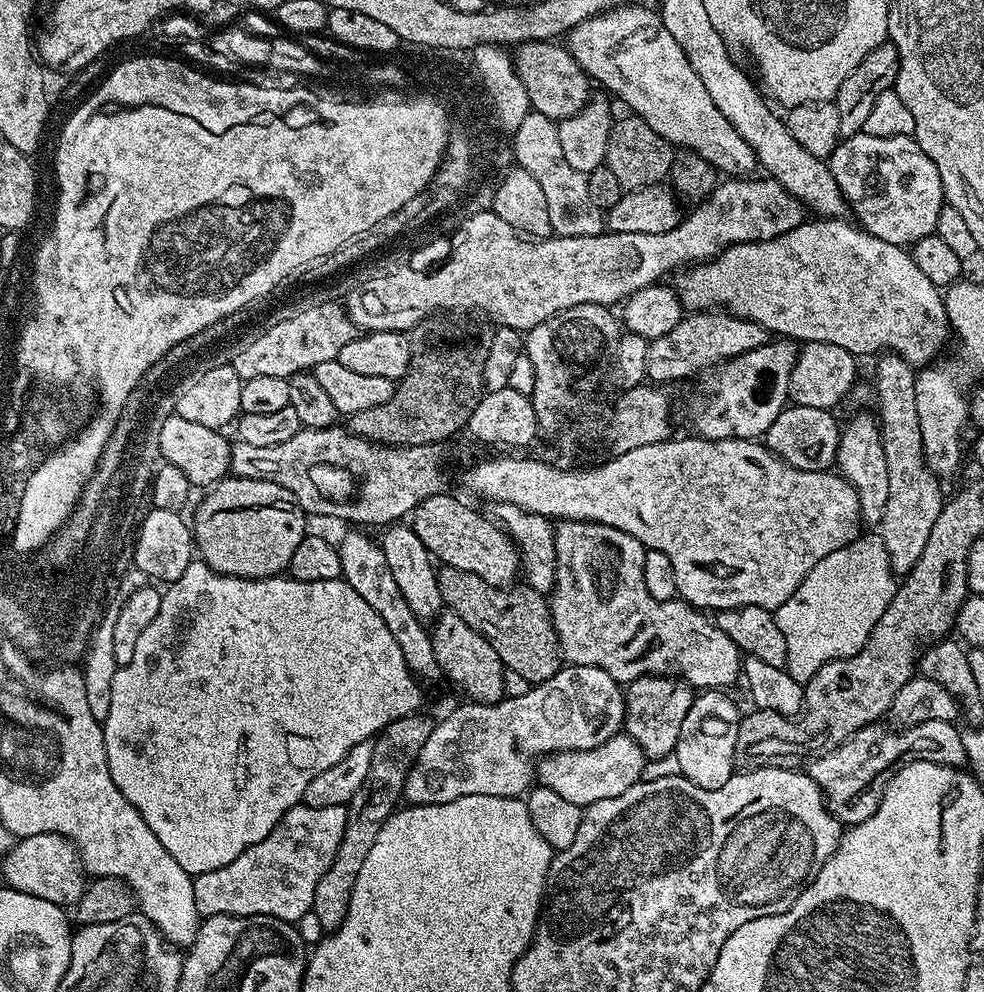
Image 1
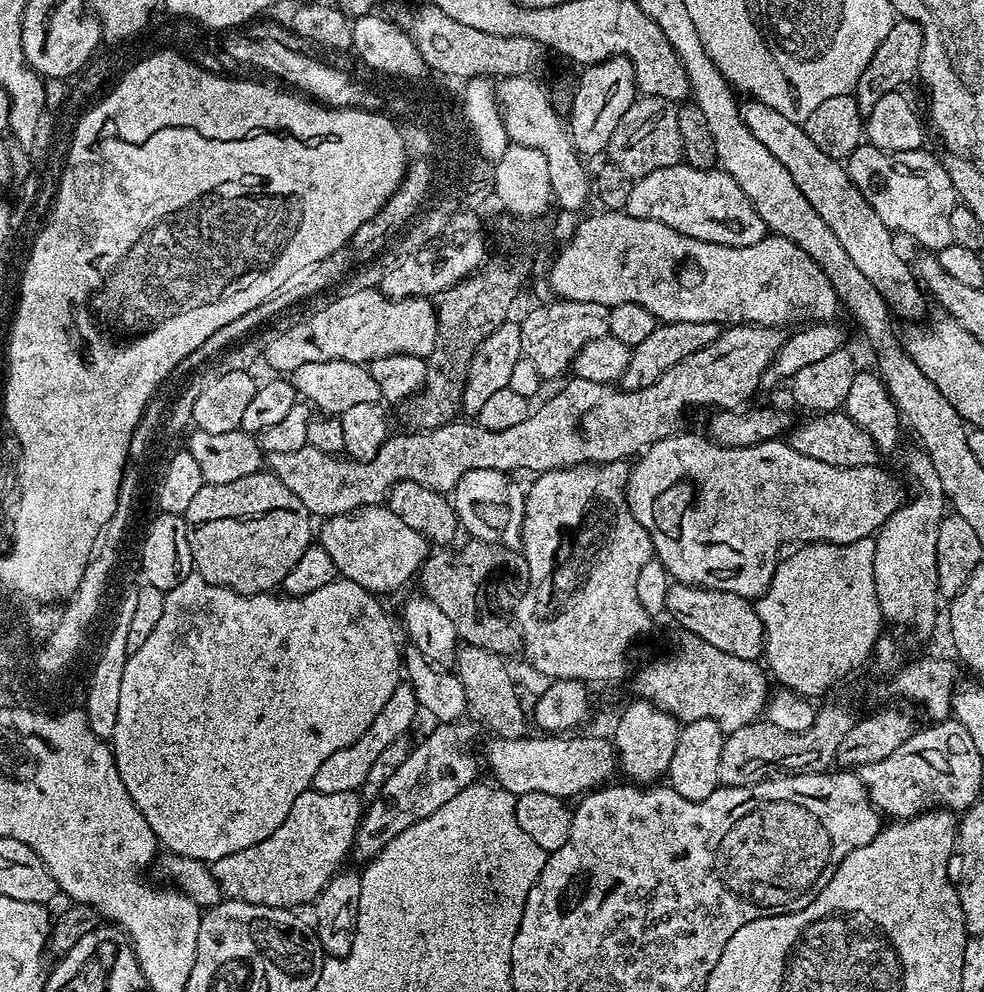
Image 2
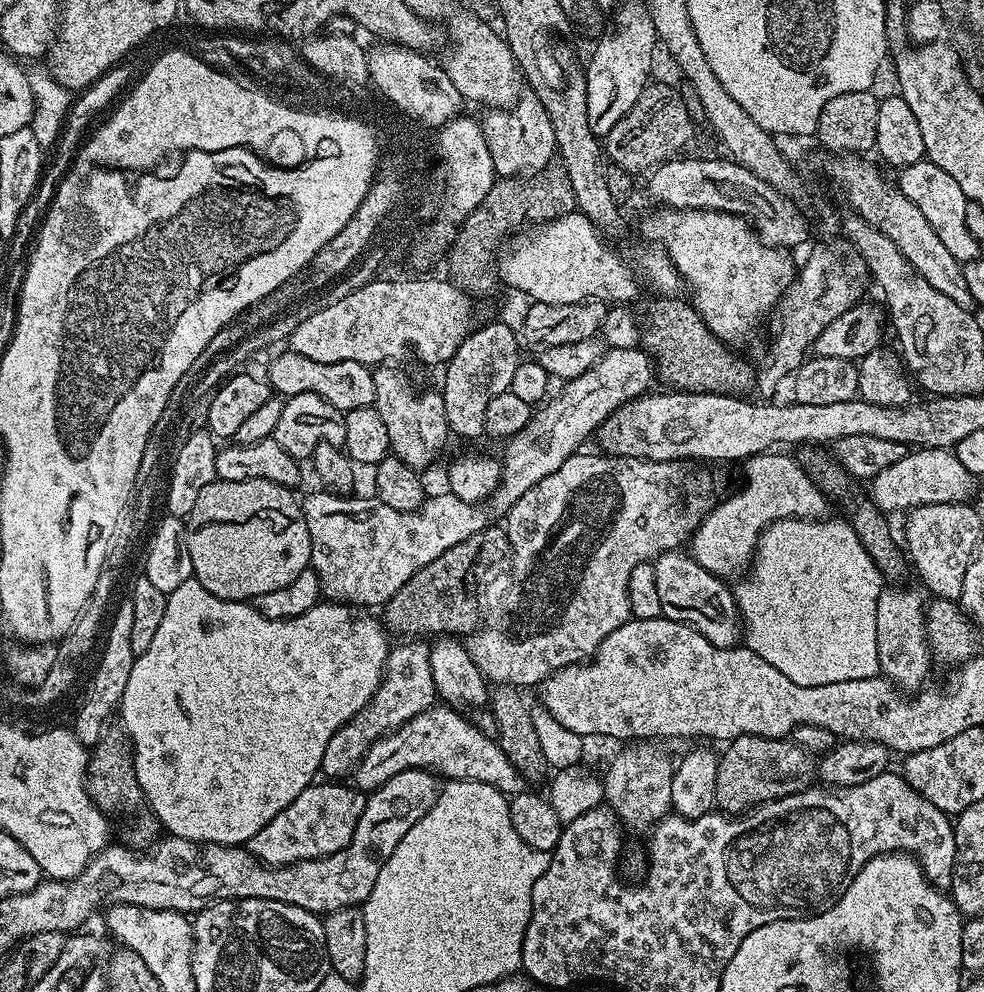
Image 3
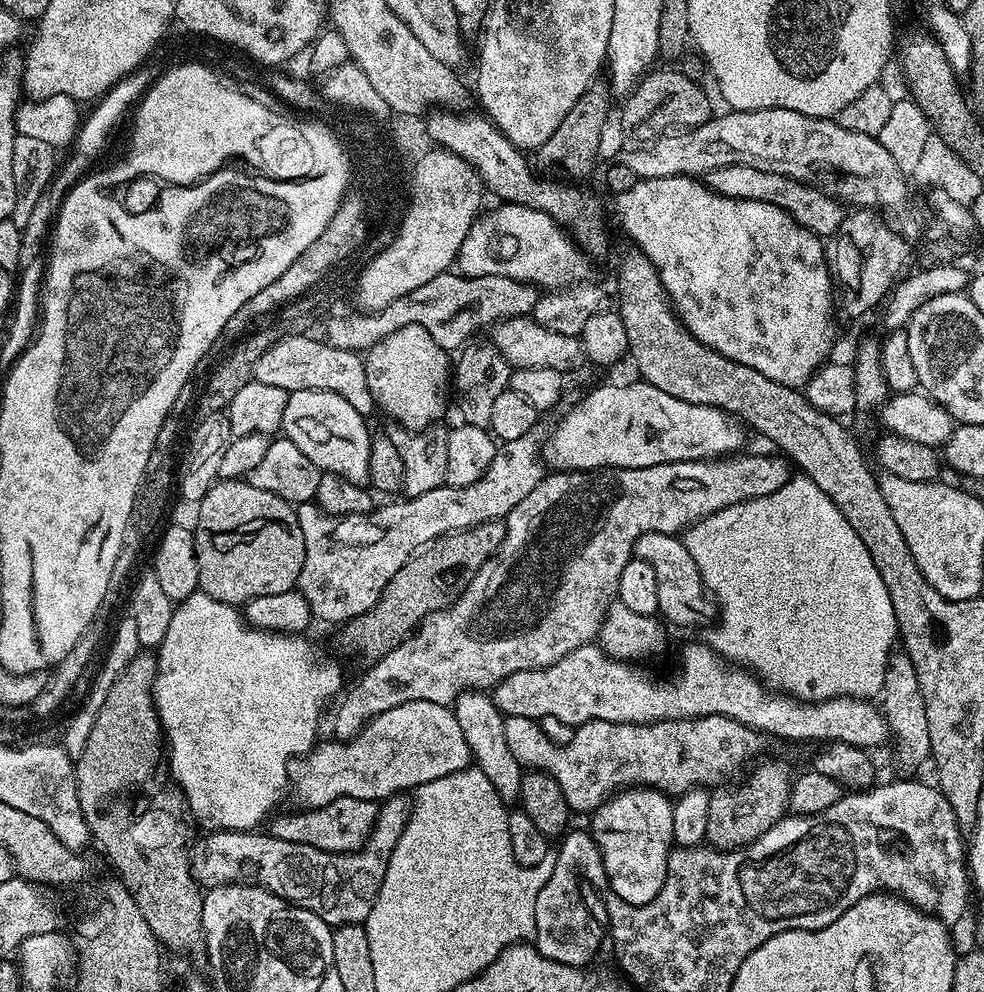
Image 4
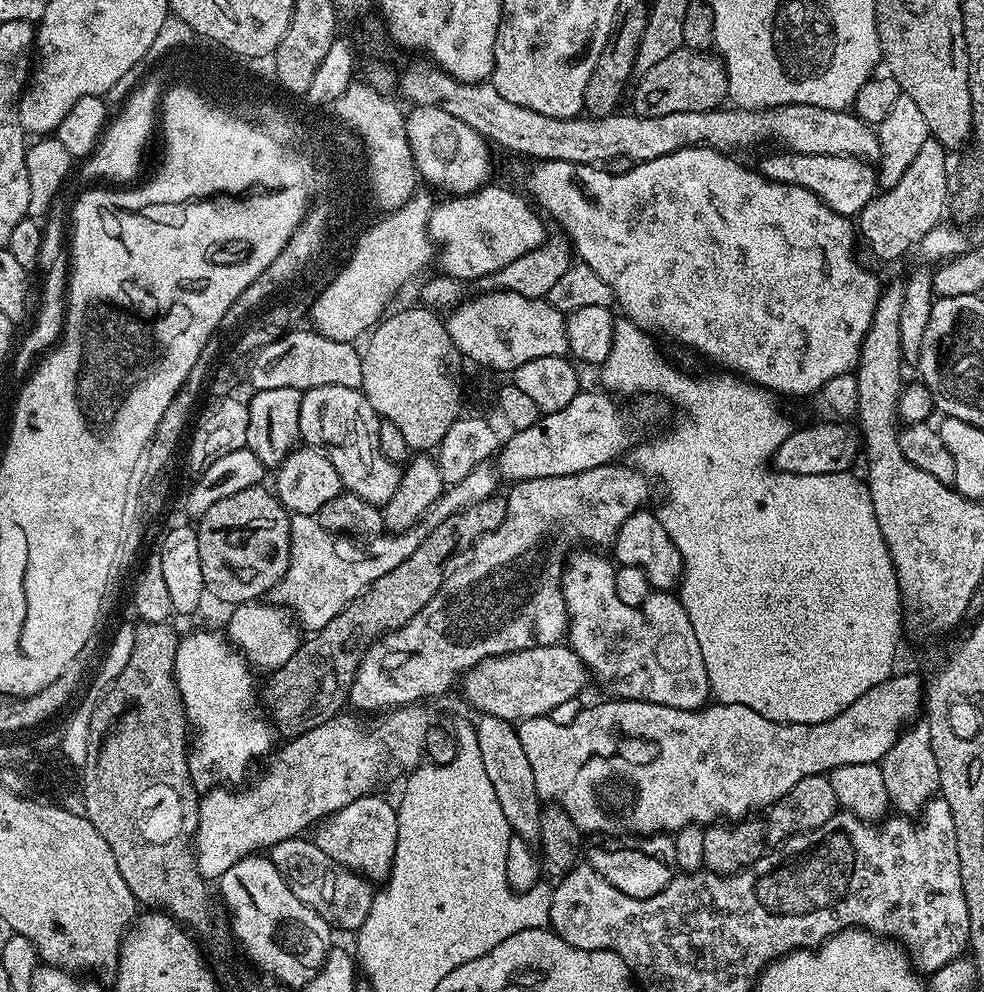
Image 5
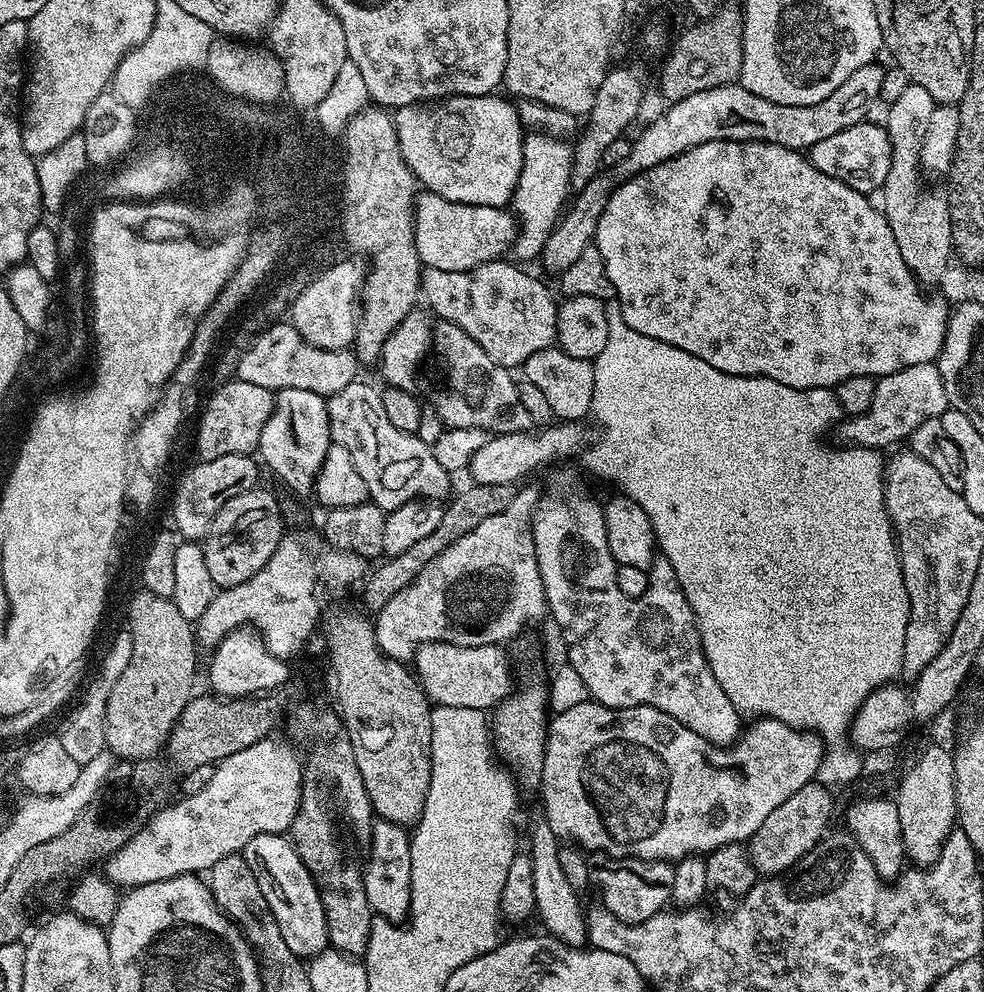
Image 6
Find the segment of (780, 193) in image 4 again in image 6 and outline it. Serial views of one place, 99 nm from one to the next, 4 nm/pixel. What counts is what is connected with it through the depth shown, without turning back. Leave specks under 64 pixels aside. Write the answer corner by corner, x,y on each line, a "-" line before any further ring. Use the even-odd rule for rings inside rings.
867,120
855,124
826,138
825,141
816,143
808,150
808,157
816,169
822,170
830,177
838,178
846,182
852,189
865,194
872,194
872,191
879,191
890,172
892,161
892,147
890,146
887,129
880,123

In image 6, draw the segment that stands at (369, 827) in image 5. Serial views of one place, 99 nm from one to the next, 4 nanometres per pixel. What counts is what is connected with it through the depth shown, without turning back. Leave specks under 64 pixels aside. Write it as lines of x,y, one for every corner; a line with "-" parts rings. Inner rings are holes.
377,819
372,826
368,859
363,861
364,889
368,904
377,917
403,925
411,910
411,842
401,825

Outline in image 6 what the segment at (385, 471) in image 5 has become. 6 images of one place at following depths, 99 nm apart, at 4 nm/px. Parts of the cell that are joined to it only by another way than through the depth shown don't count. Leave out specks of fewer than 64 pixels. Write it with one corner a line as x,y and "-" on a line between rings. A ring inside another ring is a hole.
357,382
327,397
329,428
333,444
346,446
350,458
354,458
354,470
362,474
366,482
368,500
377,504
384,513
398,510
411,500
435,500
444,502
453,495
453,477
434,458
431,444
422,442
416,432
403,432
386,418
386,406
382,406
381,389

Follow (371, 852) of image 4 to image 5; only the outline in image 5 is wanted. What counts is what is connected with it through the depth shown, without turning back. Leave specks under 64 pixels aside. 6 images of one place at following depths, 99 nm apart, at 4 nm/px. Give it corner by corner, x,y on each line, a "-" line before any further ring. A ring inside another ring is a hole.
308,838
283,840
270,849
270,859
284,876
284,881
294,890
294,896
306,902
333,929
341,928
344,932
355,933
370,914
374,895
373,881
361,876
334,862
334,858
326,858
322,850

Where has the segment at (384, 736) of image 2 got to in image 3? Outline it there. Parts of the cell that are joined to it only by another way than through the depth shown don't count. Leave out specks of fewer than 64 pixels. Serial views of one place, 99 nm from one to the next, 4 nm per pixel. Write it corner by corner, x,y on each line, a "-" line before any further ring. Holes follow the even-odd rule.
404,642
401,648
393,647
384,663
384,678
368,705
353,720
346,722
338,731
331,733
326,754
322,754
320,772
328,778
344,778
355,773
360,759
387,732
401,728
410,718
422,714
437,703
438,695
428,661
429,645
424,642

